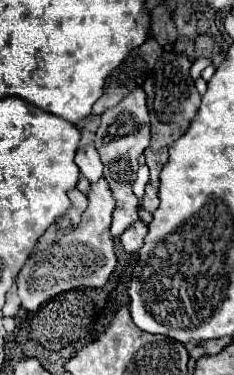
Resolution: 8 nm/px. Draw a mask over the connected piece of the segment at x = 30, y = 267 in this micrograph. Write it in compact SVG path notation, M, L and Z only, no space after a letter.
M102 178L90 188L88 208L82 214L82 222L70 234L62 236L60 242L48 246L46 250L34 252L18 272L16 284L22 308L36 310L42 302L50 300L60 292L74 288L102 288L108 282L118 262L114 254L114 242L108 232L112 222L112 210L114 198L108 182Z

